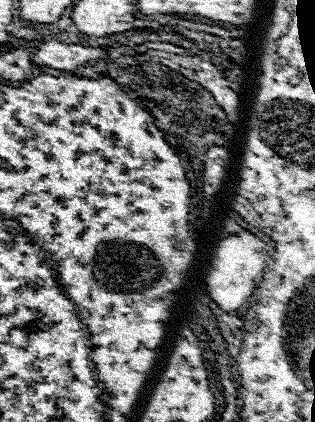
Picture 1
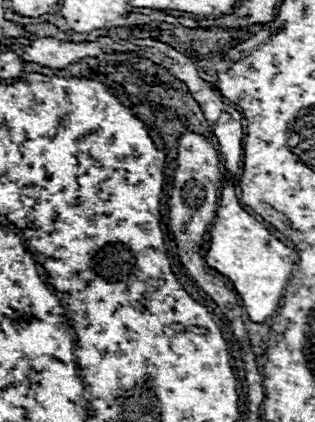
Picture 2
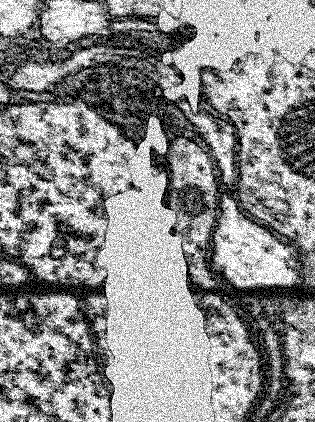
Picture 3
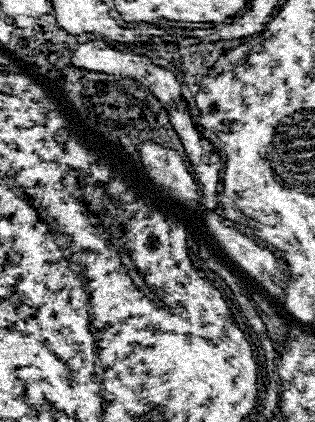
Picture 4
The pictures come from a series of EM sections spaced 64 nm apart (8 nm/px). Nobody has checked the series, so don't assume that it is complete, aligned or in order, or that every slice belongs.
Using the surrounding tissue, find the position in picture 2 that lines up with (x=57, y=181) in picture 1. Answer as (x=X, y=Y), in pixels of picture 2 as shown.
(x=39, y=175)

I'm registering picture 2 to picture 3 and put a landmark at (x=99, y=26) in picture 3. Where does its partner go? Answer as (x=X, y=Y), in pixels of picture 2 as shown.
(x=120, y=15)

